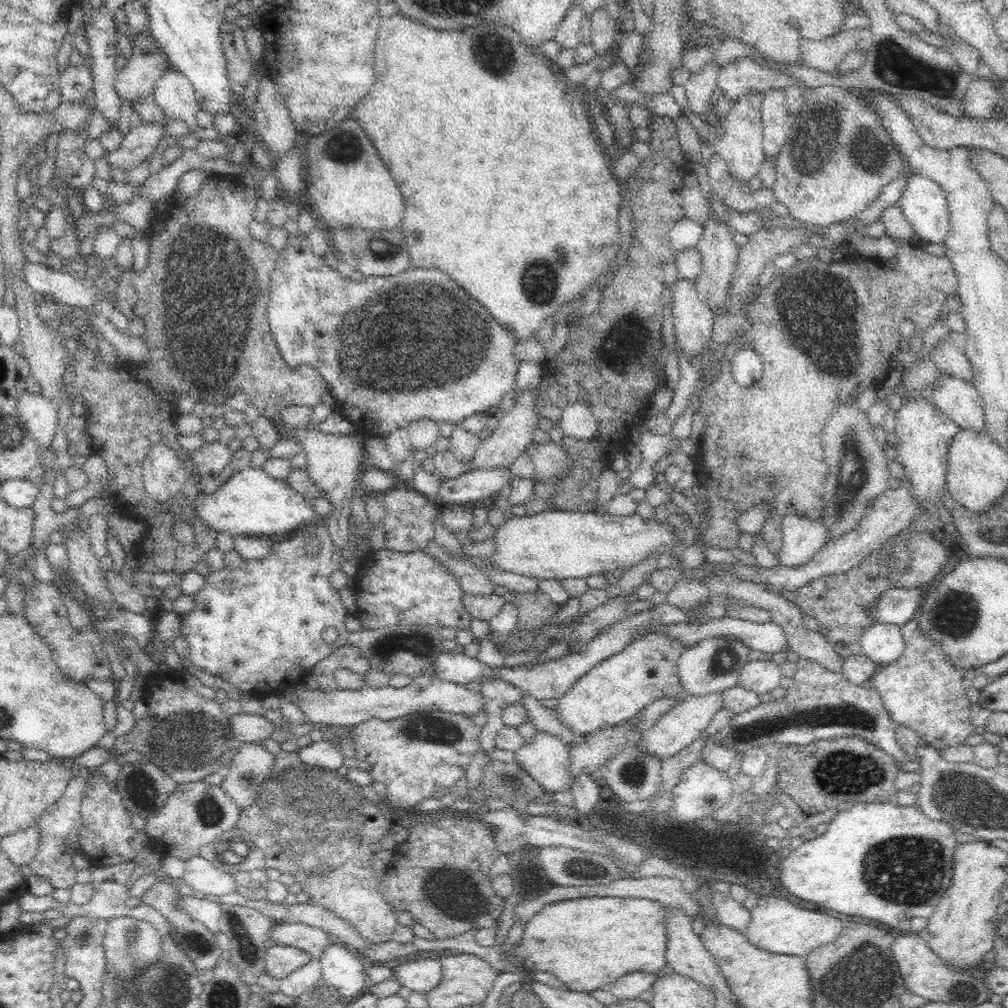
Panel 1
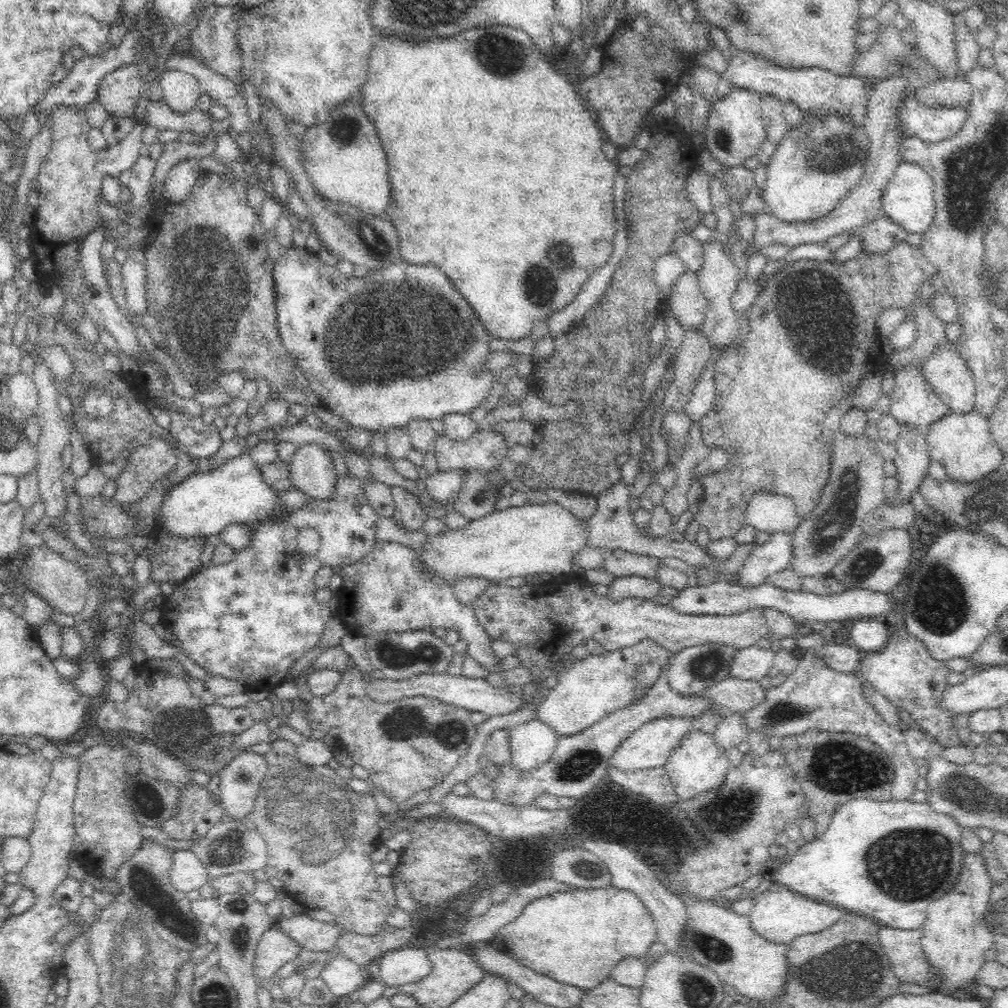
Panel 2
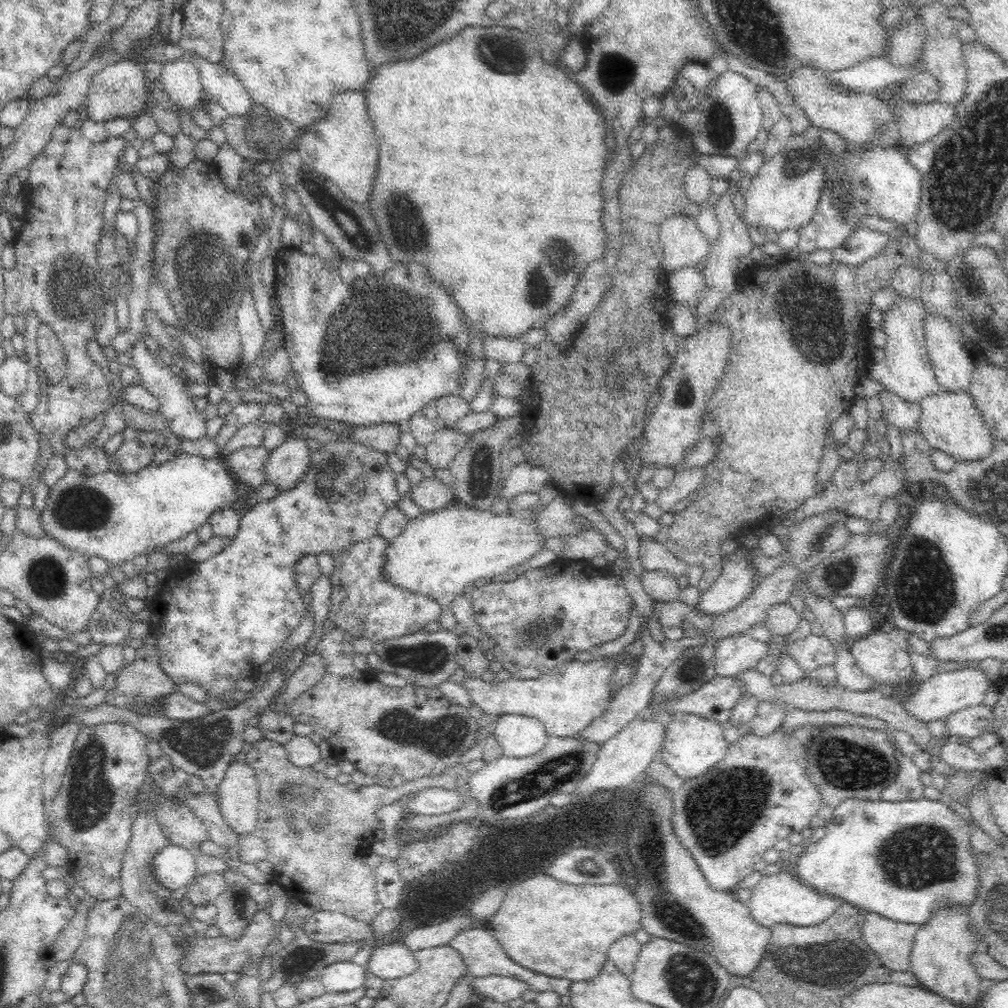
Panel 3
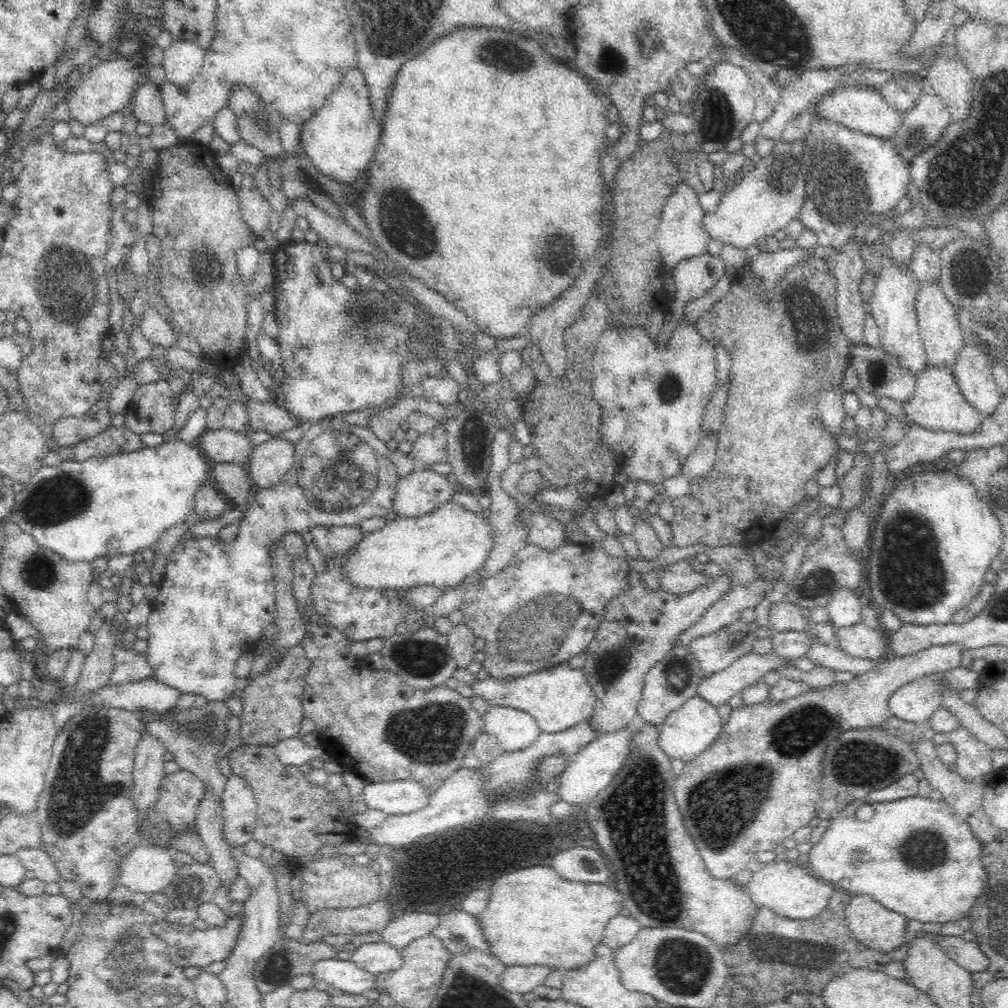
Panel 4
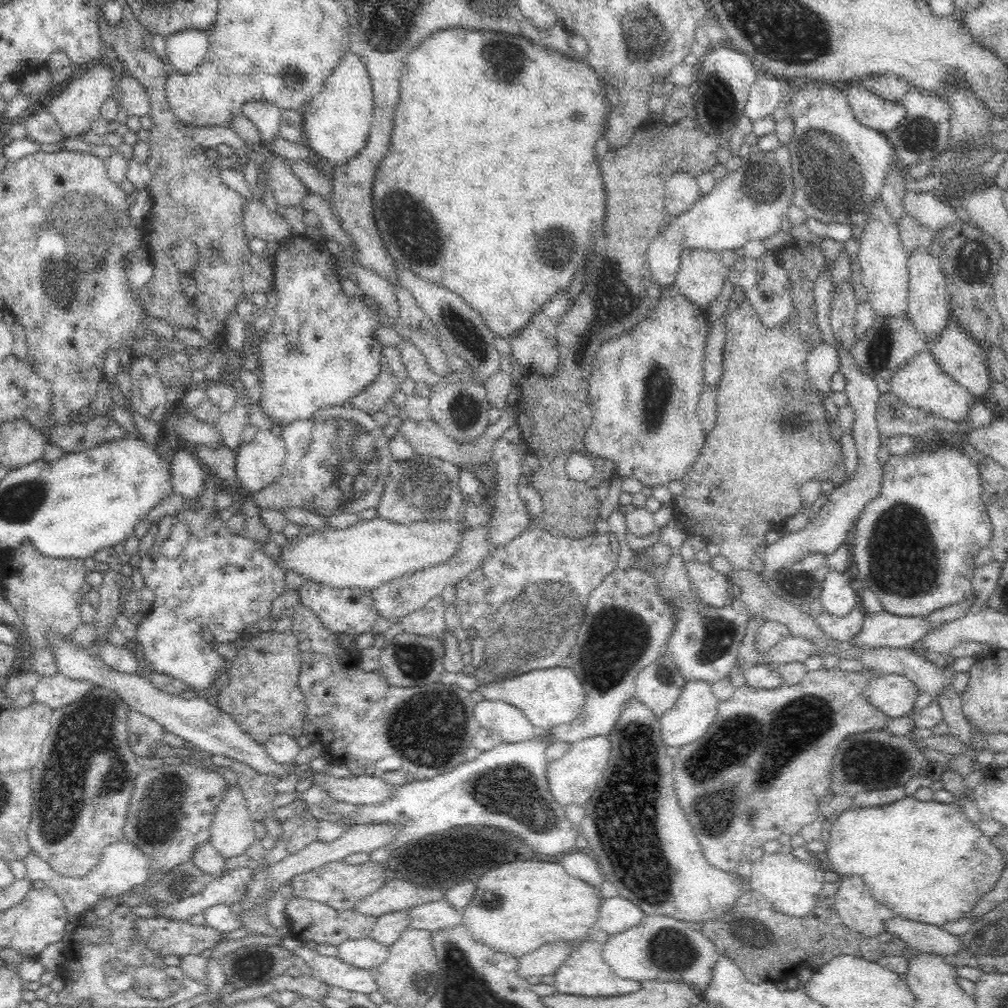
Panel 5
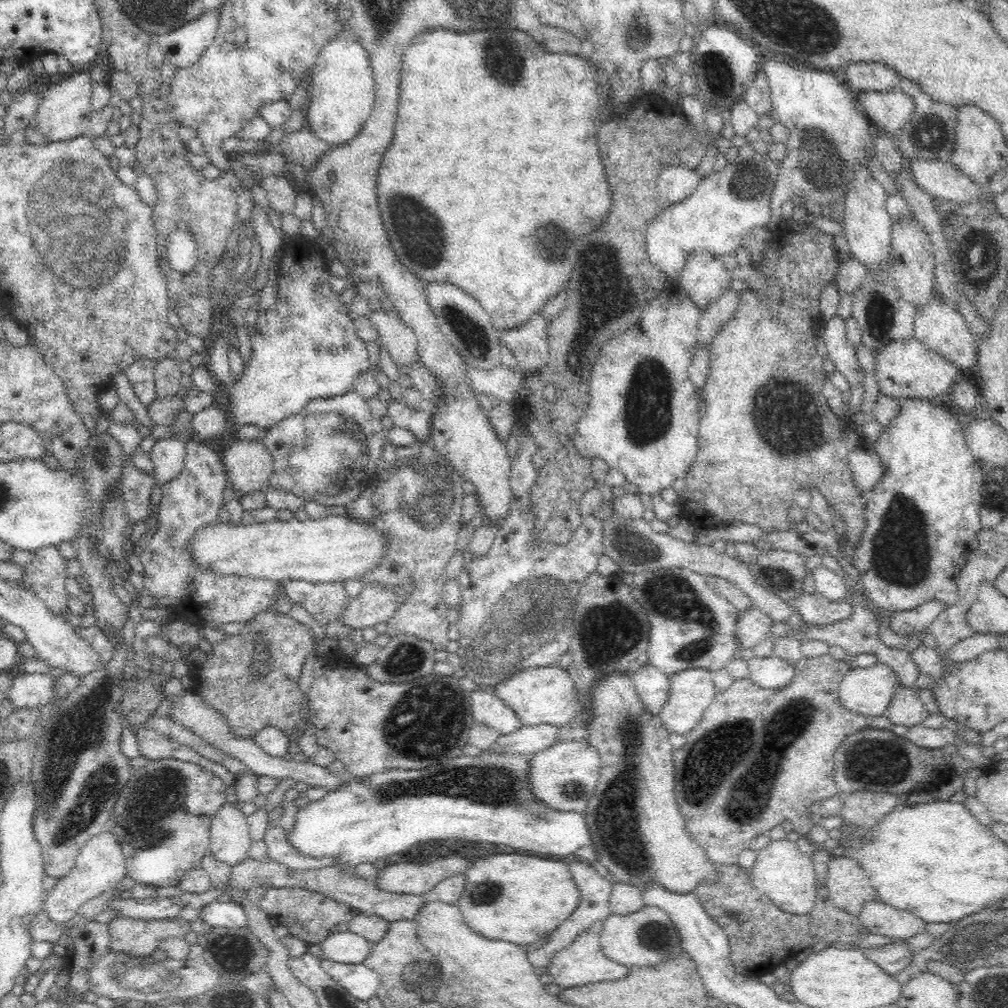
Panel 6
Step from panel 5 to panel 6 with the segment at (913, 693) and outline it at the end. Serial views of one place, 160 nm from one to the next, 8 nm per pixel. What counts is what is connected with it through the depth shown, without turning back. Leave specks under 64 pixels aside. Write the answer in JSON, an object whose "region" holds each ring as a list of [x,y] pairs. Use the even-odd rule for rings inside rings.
{"region":[[[882,663],[869,669],[849,669],[839,686],[841,701],[852,712],[884,716],[899,684],[894,669]]]}

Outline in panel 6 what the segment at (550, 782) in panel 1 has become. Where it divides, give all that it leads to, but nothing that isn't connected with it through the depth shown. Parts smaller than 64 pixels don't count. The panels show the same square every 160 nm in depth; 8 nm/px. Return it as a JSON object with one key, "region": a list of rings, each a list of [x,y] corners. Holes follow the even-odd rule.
{"region":[[[476,690],[471,692],[470,698],[476,723],[486,725],[502,736],[515,733],[523,727],[513,709],[506,706],[494,693]]]}

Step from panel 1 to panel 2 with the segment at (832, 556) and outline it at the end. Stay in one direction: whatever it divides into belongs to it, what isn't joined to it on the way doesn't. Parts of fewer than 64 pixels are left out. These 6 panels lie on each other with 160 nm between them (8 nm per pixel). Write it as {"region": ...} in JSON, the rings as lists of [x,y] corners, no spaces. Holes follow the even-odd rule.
{"region":[[[901,426],[900,437],[896,441],[897,455],[893,462],[897,468],[896,496],[885,502],[890,507],[901,507],[912,502],[912,496],[919,492],[922,479],[928,475],[931,456],[928,443],[918,432]],[[607,551],[608,557],[605,558],[604,564],[606,571],[612,574],[615,579],[626,578],[626,576],[640,576],[647,580],[657,580],[658,572],[662,568],[662,561],[657,558],[639,555],[631,552]]]}

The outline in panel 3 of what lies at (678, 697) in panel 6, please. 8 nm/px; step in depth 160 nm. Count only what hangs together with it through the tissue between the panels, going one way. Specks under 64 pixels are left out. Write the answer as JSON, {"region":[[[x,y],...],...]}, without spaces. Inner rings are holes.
{"region":[[[682,713],[675,714],[671,718],[672,722],[667,725],[663,747],[659,752],[659,762],[666,764],[683,782],[702,778],[710,773],[712,768],[722,763],[726,758],[729,744],[722,734],[721,723]]]}

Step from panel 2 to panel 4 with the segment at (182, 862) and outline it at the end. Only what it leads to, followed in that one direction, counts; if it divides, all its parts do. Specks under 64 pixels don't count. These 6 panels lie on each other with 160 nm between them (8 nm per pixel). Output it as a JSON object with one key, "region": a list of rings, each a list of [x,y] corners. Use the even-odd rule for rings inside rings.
{"region":[[[140,844],[119,864],[117,884],[125,886],[132,892],[145,892],[147,894],[163,892],[174,880],[175,874],[178,874],[182,866],[175,859],[176,851],[166,845]]]}

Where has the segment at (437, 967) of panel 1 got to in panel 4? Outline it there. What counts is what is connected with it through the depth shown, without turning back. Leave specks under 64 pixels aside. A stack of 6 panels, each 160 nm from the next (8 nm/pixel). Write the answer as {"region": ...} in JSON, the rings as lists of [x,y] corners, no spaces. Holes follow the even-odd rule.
{"region":[[[387,942],[365,944],[352,951],[351,961],[377,977],[398,970],[404,962],[401,950]]]}

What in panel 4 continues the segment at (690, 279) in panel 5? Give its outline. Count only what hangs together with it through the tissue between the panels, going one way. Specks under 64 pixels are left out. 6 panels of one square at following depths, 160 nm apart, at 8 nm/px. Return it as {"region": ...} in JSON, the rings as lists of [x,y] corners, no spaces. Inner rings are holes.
{"region":[[[710,253],[677,264],[672,272],[676,284],[676,300],[672,304],[672,312],[682,314],[684,304],[708,294],[719,278],[725,276],[726,271],[721,257]]]}

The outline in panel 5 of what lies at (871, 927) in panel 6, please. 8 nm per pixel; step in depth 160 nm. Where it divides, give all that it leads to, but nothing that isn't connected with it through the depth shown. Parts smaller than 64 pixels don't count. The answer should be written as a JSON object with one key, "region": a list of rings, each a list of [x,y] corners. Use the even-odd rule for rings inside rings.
{"region":[[[898,916],[887,922],[887,932],[904,940],[912,949],[943,957],[955,957],[963,947],[961,937],[952,935],[941,927]]]}

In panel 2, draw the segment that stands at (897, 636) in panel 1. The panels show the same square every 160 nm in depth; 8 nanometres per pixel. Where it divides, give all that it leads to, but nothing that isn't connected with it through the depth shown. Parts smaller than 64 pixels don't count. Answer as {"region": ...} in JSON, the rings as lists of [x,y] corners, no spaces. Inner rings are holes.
{"region":[[[878,619],[854,620],[850,645],[863,654],[882,650],[889,641],[892,629]]]}

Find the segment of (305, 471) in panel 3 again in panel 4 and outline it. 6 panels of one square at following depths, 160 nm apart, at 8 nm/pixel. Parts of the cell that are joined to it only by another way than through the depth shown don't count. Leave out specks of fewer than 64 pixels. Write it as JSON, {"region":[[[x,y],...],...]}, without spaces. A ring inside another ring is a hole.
{"region":[[[278,437],[254,447],[247,468],[252,484],[260,489],[276,486],[293,468],[295,446],[292,442]]]}

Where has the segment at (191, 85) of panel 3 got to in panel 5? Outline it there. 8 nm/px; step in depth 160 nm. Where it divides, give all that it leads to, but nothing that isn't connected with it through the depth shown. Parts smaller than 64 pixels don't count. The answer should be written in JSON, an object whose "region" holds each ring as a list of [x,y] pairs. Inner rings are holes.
{"region":[[[183,30],[165,37],[165,53],[172,63],[172,72],[192,74],[208,50],[208,31]]]}

